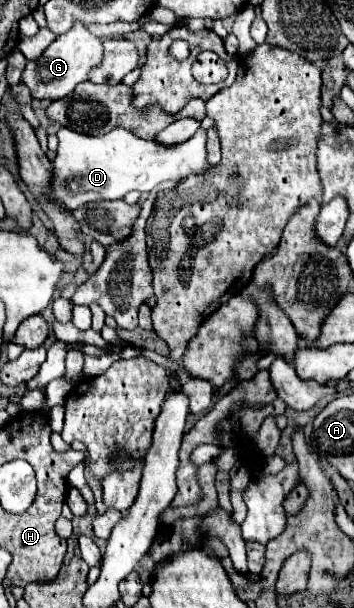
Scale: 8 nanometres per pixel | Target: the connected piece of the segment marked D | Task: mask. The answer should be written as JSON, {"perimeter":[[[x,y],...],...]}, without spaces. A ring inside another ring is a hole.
{"perimeter":[[[61,127],[57,131],[59,137],[59,147],[53,159],[53,177],[49,181],[51,185],[51,193],[49,197],[61,205],[65,211],[73,211],[79,205],[85,205],[89,201],[99,201],[99,199],[123,199],[129,191],[143,191],[149,193],[153,187],[157,187],[163,181],[169,179],[181,179],[187,177],[191,173],[203,173],[209,167],[207,163],[207,151],[205,151],[205,141],[207,141],[207,131],[199,129],[189,141],[177,145],[177,147],[161,147],[155,141],[145,141],[139,139],[137,135],[125,131],[125,129],[113,129],[105,135],[99,137],[89,137],[89,135],[81,135],[75,133],[71,129]]]}

